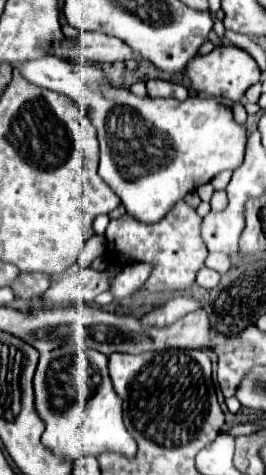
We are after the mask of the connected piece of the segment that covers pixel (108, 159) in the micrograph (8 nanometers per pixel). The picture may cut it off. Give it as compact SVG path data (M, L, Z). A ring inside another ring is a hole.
M56 56L24 62L16 68L40 88L86 102L88 116L98 130L98 174L120 196L126 212L140 222L158 222L188 192L210 182L218 172L236 170L242 164L246 126L234 120L228 104L198 96L188 96L184 102L140 98L128 88L114 88L96 64L64 62ZM136 162L142 162L140 174L136 172Z

